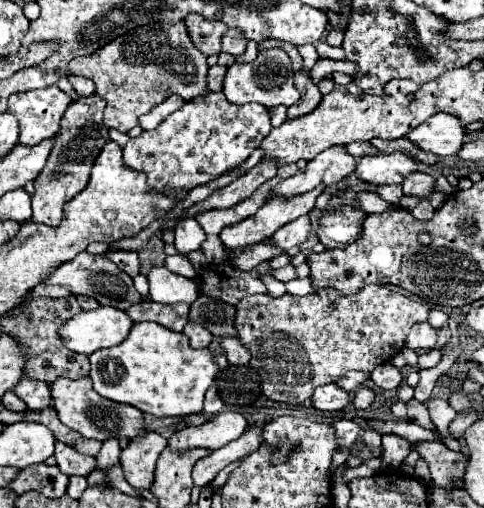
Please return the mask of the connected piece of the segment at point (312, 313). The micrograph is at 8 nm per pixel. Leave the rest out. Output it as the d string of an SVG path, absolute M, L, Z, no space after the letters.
M370 284L356 294L338 294L338 290L318 290L308 296L282 294L272 298L268 294L258 294L242 298L236 306L236 328L242 344L252 352L250 366L256 368L262 380L262 392L284 404L302 404L314 394L318 386L338 382L350 370L372 372L376 366L390 362L406 344L406 336L416 322L428 320L428 308L416 300L410 300L388 286Z

